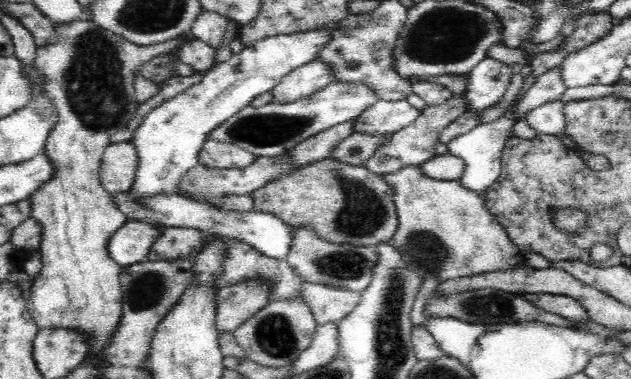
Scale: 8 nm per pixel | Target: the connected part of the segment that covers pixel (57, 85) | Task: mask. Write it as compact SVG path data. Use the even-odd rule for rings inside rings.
M89 17L70 23L53 23L53 30L55 36L44 45L38 45L35 51L35 66L43 84L43 94L53 110L52 126L41 152L47 155L53 172L28 198L30 217L42 225L38 248L42 267L32 278L27 302L30 314L40 329L73 328L91 334L93 341L89 356L96 356L122 318L120 274L124 268L110 257L106 242L127 221L122 205L118 205L114 196L102 186L99 178L102 158L112 134L122 130L134 116L135 106L131 102L138 68L155 57L172 54L187 39L179 37L158 45L139 46L108 29L102 29Z

